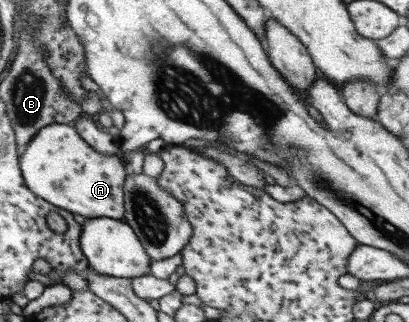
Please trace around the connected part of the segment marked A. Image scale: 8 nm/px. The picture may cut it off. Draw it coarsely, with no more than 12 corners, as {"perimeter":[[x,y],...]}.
{"perimeter":[[50,123],[18,166],[33,195],[122,219],[123,159]]}

